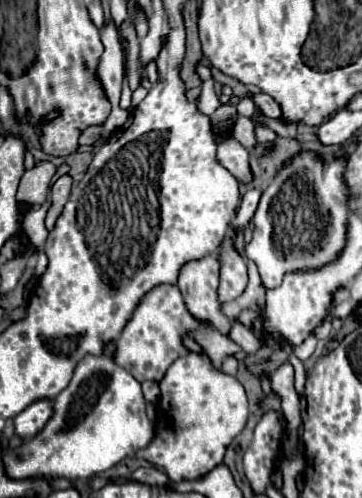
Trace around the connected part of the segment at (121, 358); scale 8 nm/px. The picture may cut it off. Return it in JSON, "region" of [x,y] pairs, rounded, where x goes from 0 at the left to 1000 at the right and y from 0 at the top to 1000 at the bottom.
{"region":[[[450,568],[450,576],[423,576],[417,584],[406,584],[406,592],[395,592],[395,600],[384,604],[384,616],[373,616],[373,624],[362,629],[362,641],[318,685],[312,721],[345,745],[362,745],[362,753],[373,753],[384,769],[445,765],[461,749],[461,737],[483,721],[494,721],[494,713],[517,713],[522,701],[506,693],[506,681],[555,653],[561,649],[550,649],[550,641],[528,641],[494,576]]]}

